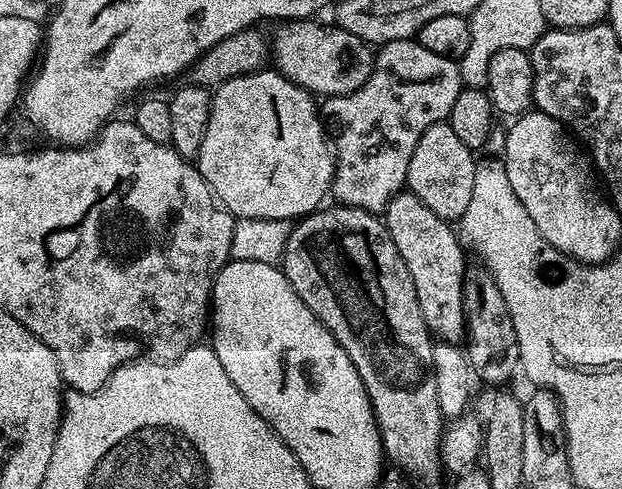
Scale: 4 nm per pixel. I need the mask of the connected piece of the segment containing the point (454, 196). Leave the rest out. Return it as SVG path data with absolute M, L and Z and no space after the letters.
M447 121L426 128L414 156L410 156L407 189L432 212L452 224L463 218L466 204L470 204L470 195L474 192L474 172L478 165L473 147L462 144L454 133L454 128Z

